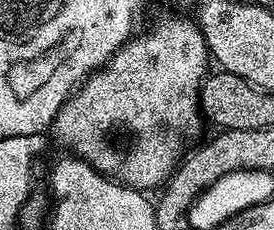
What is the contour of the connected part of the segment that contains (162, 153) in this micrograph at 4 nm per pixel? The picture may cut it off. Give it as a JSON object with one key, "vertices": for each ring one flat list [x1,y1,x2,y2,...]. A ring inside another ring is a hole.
{"vertices":[[163,17,160,21,155,21,151,25,151,29,136,32,131,40,126,41,117,52,112,55,100,69,96,69,74,93,68,97,67,102,63,104,55,115,53,124,53,134,64,145,64,150,70,151,74,156,87,161,98,173,104,174,124,185,131,186,132,189,140,191,148,191,147,189,158,190,175,172,176,166,181,161,179,152,183,149,183,137,191,137,199,129,199,121,201,122,201,110,199,107,199,88,203,86,204,77,208,76,207,61,209,65,209,54,207,44,203,38,203,32,200,31,198,24,194,20,191,21,187,17],[111,133,131,133,131,142,128,143,127,149,122,149,119,145,111,142]]}

